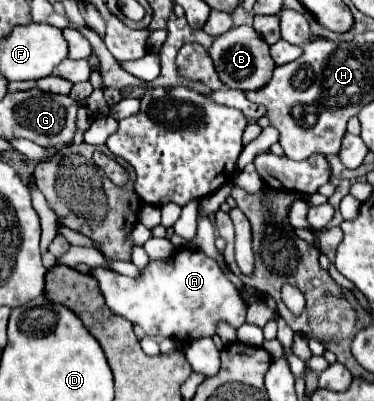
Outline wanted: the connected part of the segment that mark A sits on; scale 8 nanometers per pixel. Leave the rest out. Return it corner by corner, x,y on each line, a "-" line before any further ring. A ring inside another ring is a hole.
177,250
171,260
151,260
137,278
123,276
111,268
91,268
107,306
145,330
147,336
163,336
177,342
213,336
221,322
239,328
245,322
247,302
241,290
221,272
215,260
201,250

